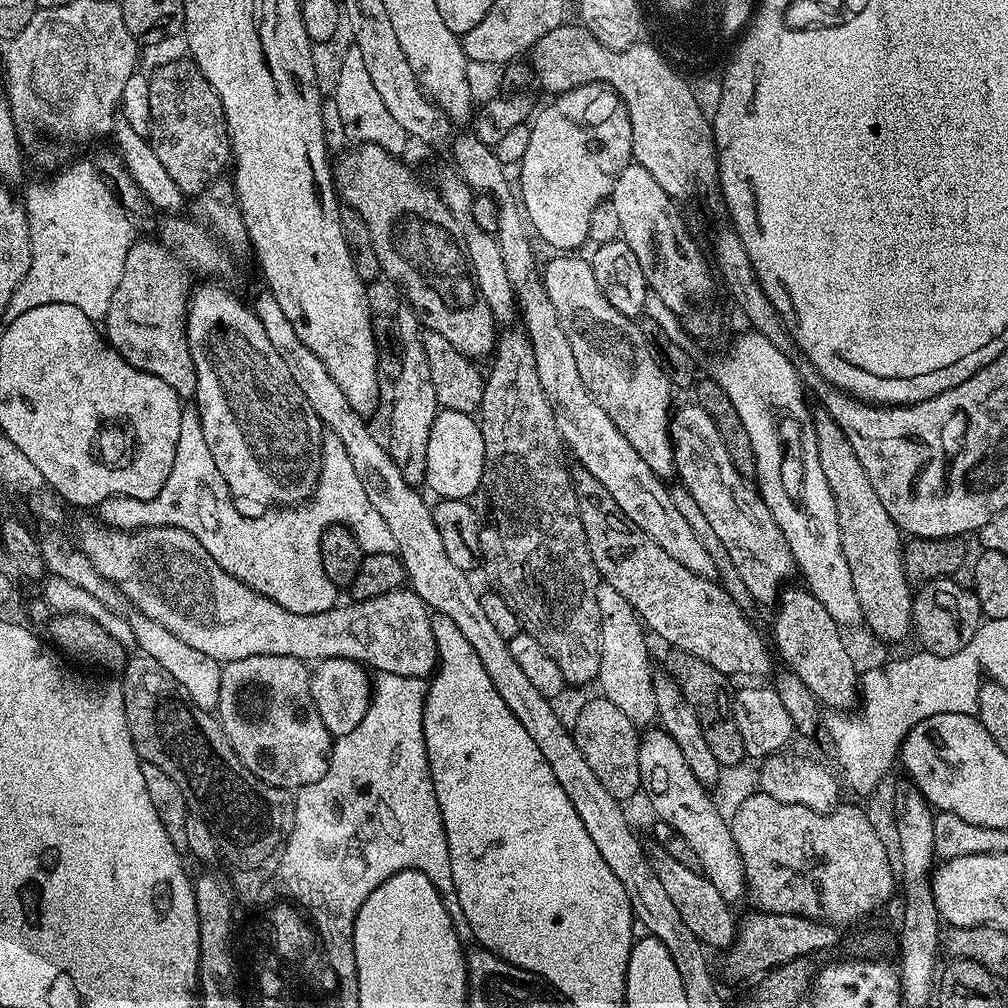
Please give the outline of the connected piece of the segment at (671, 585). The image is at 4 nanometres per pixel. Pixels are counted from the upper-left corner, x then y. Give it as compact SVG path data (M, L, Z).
M576 466L571 469L571 474L572 483L576 486L576 501L582 530L586 530L586 542L590 546L590 558L594 558L594 566L600 572L601 581L614 586L614 590L618 590L618 594L622 594L622 598L630 602L630 606L640 617L645 629L651 635L653 632L654 635L661 636L666 643L672 644L668 646L675 651L694 654L694 658L702 658L702 662L710 662L714 670L729 678L770 675L772 656L774 660L773 649L766 636L764 641L763 634L748 621L747 614L736 605L739 604L737 597L728 594L722 584L715 579L700 577L693 571L686 570L677 559L670 558L670 555L666 554L650 535L644 534L618 508L606 487L602 486L590 471Z

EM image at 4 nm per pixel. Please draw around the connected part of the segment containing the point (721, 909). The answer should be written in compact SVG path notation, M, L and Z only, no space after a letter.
M659 846L649 847L647 853L648 859L652 861L654 874L658 874L663 888L666 889L666 895L670 898L670 902L674 902L682 922L690 926L694 938L698 938L701 944L709 949L727 950L731 947L738 931L737 917L732 917L733 905L724 900L722 894L718 894L718 890L714 890L714 886L704 877L703 872L690 866L682 866L682 862L670 858L670 854L666 854L666 850L662 850Z

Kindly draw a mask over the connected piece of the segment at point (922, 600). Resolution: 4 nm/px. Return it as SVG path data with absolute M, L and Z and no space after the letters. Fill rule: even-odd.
M947 578L931 580L919 585L912 598L912 632L919 647L930 654L949 656L958 654L974 638L982 623L980 603L971 587L964 588L959 579Z

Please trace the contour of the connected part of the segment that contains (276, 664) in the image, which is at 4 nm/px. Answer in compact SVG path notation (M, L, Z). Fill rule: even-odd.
M254 654L252 658L230 660L220 669L218 706L215 711L222 730L230 746L234 746L242 766L275 788L305 788L310 786L310 782L318 782L318 778L322 778L328 769L334 737L326 730L326 722L318 718L318 710L310 694L311 681L312 673L305 661L278 654Z

